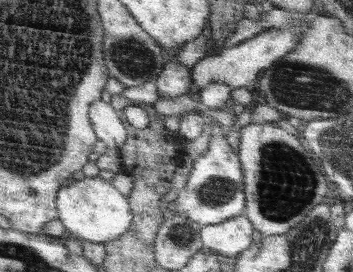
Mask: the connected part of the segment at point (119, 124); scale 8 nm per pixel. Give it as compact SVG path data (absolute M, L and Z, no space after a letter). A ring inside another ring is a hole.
M103 100L97 101L91 106L89 115L91 115L96 134L108 147L110 155L119 155L119 148L126 142L125 137L128 137L128 131L125 131L126 127L123 127L124 122L117 115L116 108Z

